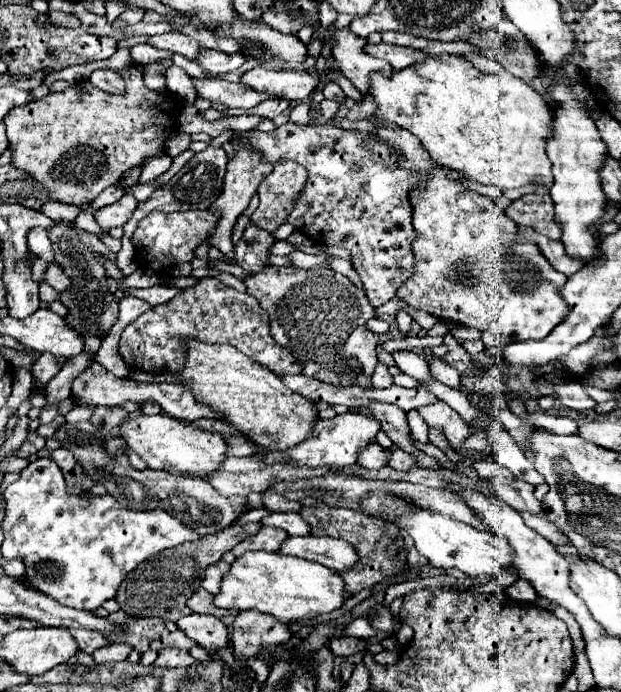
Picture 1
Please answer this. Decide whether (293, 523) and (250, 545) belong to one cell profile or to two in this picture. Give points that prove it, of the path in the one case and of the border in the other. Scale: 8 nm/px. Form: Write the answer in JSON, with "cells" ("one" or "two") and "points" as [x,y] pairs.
{"cells":"two","points":[[262,525],[272,526],[275,528],[282,528],[283,530],[286,530],[290,534],[290,536]]}

